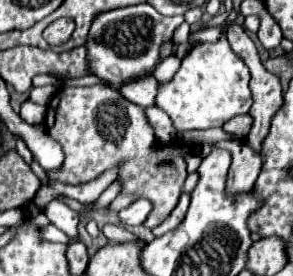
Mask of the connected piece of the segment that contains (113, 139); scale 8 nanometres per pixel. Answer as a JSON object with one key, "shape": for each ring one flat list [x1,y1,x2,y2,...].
{"shape":[[104,85,92,87,60,87,46,115,46,129,64,151,64,163,56,171,48,171,52,181,60,183,88,183,100,177,108,169,118,169,116,181,120,183,120,195,144,197,152,203,152,213,142,225,154,229,160,225,170,211,176,207,186,179,186,155,194,153,194,147,180,145,180,157,176,161,166,161,156,157,156,137,146,121,144,109,120,97,114,89]]}

